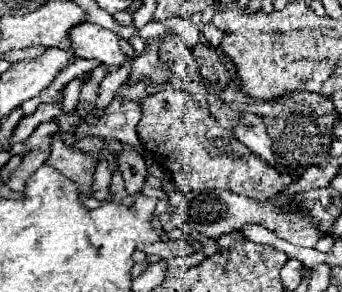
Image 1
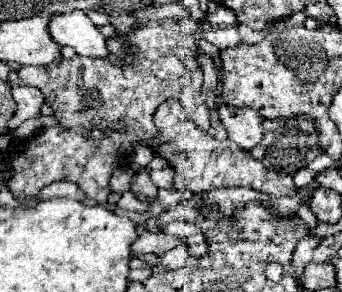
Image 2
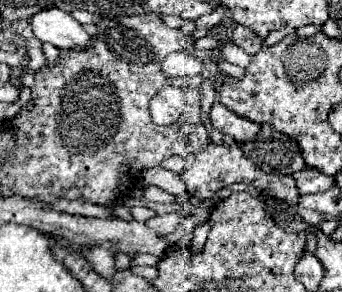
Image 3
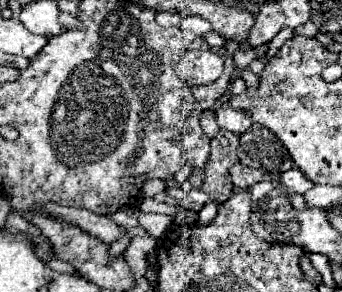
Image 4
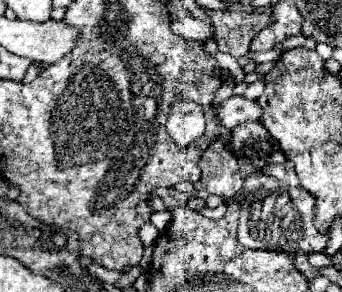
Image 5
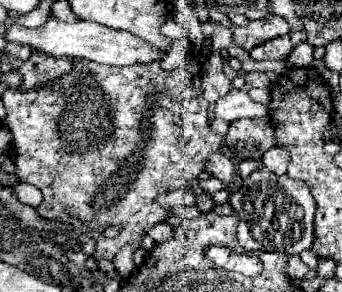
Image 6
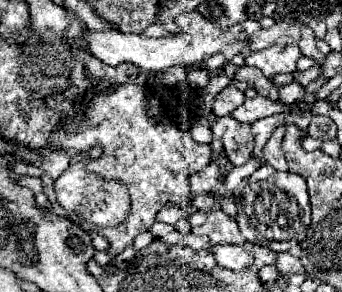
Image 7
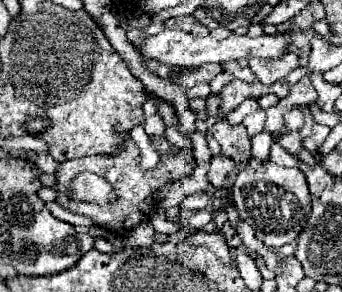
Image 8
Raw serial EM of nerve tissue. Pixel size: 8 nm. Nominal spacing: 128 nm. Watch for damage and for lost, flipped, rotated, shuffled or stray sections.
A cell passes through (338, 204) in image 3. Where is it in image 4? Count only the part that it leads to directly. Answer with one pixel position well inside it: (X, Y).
(323, 197)

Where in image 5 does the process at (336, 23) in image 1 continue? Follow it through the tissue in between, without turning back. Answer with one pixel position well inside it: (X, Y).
(304, 106)

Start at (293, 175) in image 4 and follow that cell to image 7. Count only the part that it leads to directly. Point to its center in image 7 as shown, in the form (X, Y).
(274, 154)

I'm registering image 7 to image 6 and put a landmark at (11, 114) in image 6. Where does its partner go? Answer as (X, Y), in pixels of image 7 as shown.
(11, 114)

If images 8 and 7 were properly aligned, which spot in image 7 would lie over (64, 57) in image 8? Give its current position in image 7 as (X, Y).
(64, 57)

